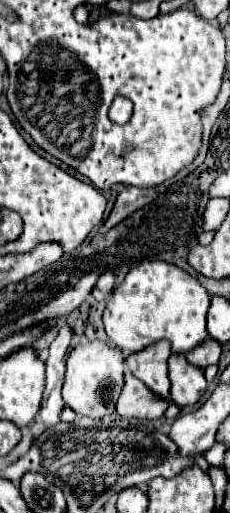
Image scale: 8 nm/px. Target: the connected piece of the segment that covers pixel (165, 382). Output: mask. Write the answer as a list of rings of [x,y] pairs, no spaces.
[[[157,341],[143,349],[143,353],[133,353],[127,357],[129,371],[141,379],[155,395],[169,397],[169,377],[167,377],[167,359],[171,355],[171,345],[167,341]]]

